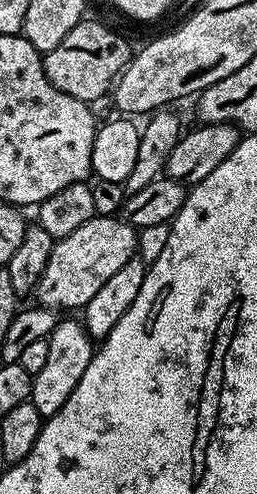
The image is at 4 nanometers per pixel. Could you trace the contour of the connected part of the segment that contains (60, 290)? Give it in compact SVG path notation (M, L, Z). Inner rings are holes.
M94 216L87 220L87 224L75 228L71 236L54 241L53 251L47 260L47 268L43 268L41 278L35 287L36 301L58 312L64 311L63 309L69 310L65 312L80 311L89 303L91 296L95 296L95 292L99 292L99 288L103 288L103 284L107 284L107 280L115 276L115 272L119 272L119 268L123 268L123 264L127 264L127 260L131 260L137 253L138 231L134 227L117 216Z

